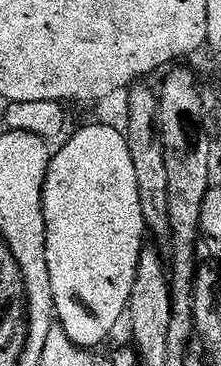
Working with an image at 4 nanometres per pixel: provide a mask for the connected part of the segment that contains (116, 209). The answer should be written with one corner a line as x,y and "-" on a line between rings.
91,125
82,128
72,136
62,148
53,152
50,168
46,174
46,184
42,190
42,208
44,209
44,221
46,222
46,260
48,261
48,277
52,285
52,297
54,298
54,313
57,322
72,337
77,347
95,349
114,331
118,322
123,322
130,305
132,285
136,281
136,269
142,256
142,249
148,239
144,213
140,213
140,189
136,189
136,169
132,165
132,153
126,144
126,136
116,129

